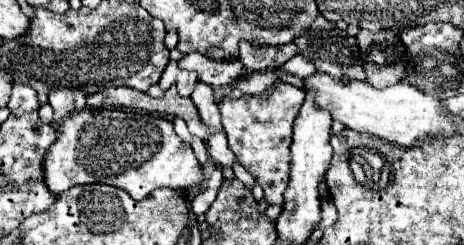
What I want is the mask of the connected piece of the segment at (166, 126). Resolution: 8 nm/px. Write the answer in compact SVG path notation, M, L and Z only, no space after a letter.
M83 109L69 115L57 133L59 137L43 161L45 183L55 195L73 185L107 183L139 201L159 187L187 191L203 183L203 167L193 149L175 135L169 119L123 109Z

